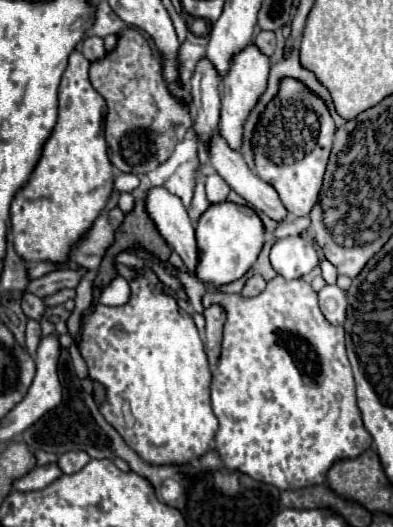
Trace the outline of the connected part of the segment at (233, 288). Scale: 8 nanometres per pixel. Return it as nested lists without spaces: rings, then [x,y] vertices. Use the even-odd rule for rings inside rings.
[[[250,270],[246,276],[242,276],[240,280],[234,280],[234,282],[230,282],[230,284],[224,284],[224,286],[218,286],[218,288],[212,288],[212,286],[208,286],[208,288],[210,288],[210,290],[218,290],[218,292],[224,292],[224,294],[238,294],[238,292],[242,290],[244,282],[250,278],[250,274],[252,274],[252,270]]]

